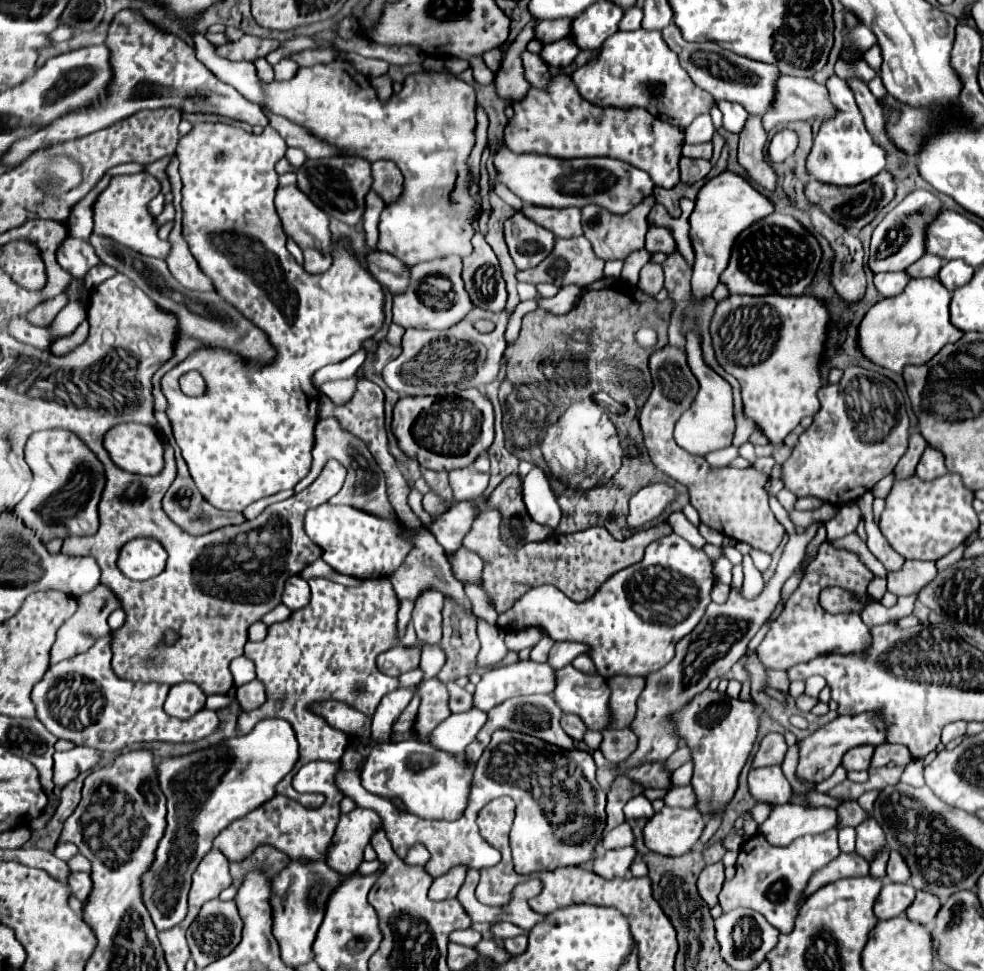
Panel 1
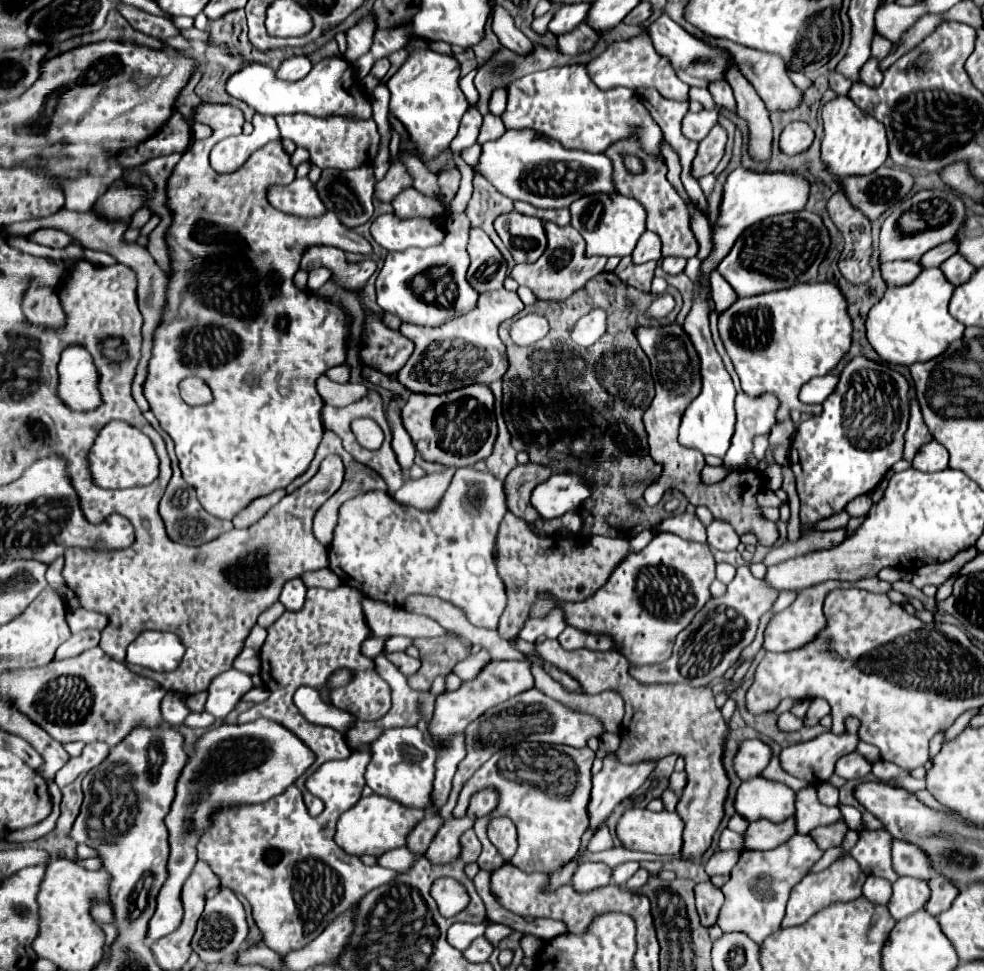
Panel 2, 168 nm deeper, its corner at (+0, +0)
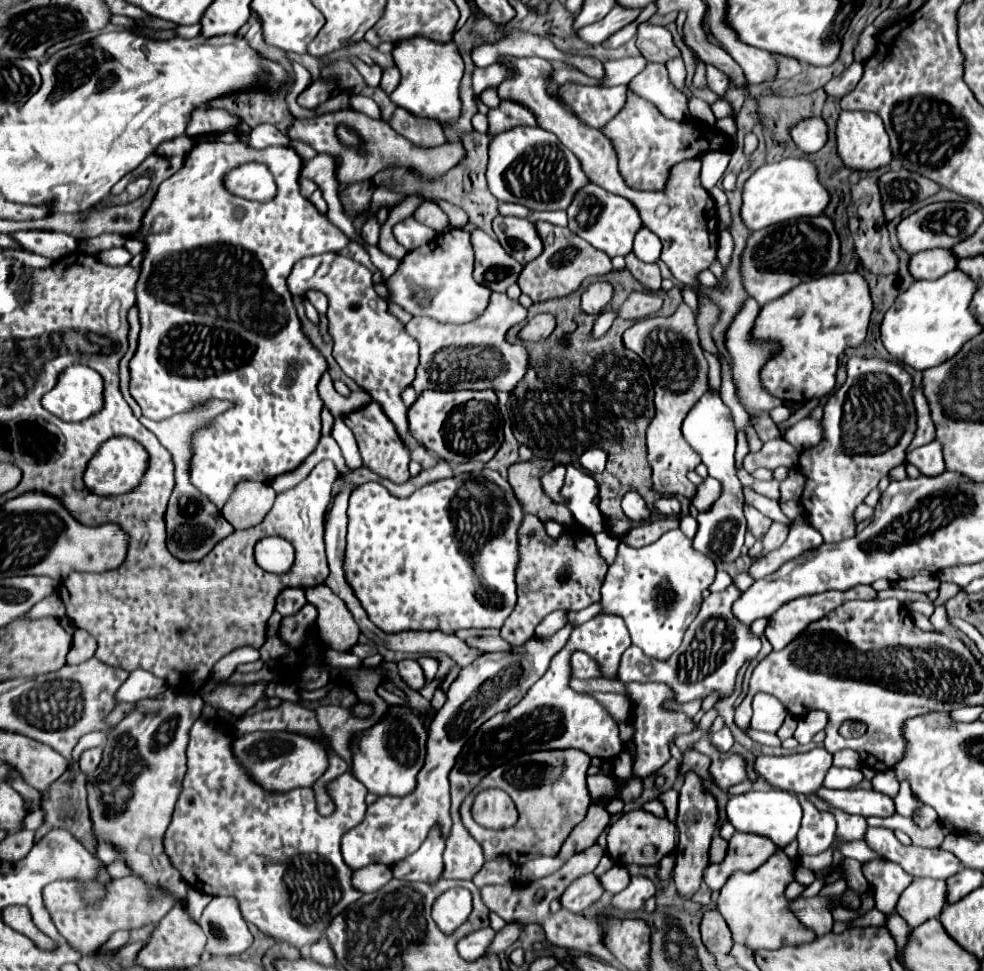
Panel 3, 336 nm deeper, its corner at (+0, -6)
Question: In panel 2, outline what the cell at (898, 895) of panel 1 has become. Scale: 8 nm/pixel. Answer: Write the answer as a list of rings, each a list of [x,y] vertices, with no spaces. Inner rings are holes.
[[[903,876],[893,884],[893,896],[891,896],[887,908],[895,920],[903,920],[903,918],[923,910],[929,896],[931,896],[931,890],[929,890],[927,880]]]

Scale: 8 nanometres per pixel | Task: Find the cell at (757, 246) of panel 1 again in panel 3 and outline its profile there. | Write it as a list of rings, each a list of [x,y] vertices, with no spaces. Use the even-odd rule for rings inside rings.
[[[805,216],[753,232],[741,252],[739,272],[745,292],[759,304],[767,304],[803,282],[831,274],[837,262],[839,238],[833,222],[827,216]]]

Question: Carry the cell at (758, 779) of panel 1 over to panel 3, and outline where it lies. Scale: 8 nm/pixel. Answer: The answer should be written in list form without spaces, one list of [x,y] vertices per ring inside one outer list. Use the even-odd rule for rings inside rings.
[[[751,790],[747,794],[731,796],[725,811],[729,822],[735,826],[735,830],[747,832],[747,834],[767,836],[779,848],[785,848],[791,840],[795,840],[799,824],[801,824],[801,816],[803,816],[803,808],[801,808],[797,796],[783,792],[783,790],[769,790],[769,792]]]

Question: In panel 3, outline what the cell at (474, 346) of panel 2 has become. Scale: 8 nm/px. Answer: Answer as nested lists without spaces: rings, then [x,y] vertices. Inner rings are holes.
[[[495,292],[495,298],[489,300],[489,306],[485,308],[483,316],[479,316],[479,320],[467,322],[467,324],[439,324],[437,320],[429,320],[429,318],[411,318],[405,328],[407,334],[413,336],[419,342],[419,366],[417,366],[417,376],[413,380],[413,390],[419,394],[423,390],[439,390],[439,392],[449,392],[449,390],[501,390],[501,392],[511,392],[517,382],[523,378],[525,370],[527,370],[527,350],[523,348],[523,344],[513,346],[507,344],[505,334],[513,324],[519,324],[521,320],[525,320],[527,310],[517,302],[507,298],[507,294],[499,294]]]

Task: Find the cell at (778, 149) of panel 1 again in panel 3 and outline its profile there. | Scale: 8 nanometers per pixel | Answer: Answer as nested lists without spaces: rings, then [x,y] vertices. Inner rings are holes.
[[[807,118],[801,120],[793,130],[791,130],[791,138],[797,144],[797,148],[805,154],[817,152],[825,146],[827,142],[827,126],[821,118]]]

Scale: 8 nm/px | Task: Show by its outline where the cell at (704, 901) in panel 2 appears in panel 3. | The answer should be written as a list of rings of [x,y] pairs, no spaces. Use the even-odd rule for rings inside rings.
[[[711,908],[703,914],[703,918],[701,918],[701,936],[703,936],[703,944],[713,954],[717,954],[717,952],[727,954],[729,948],[733,946],[731,932],[729,932],[723,916],[717,912],[717,908]]]

